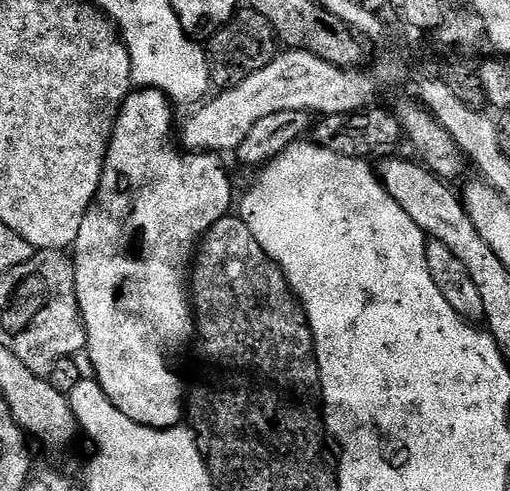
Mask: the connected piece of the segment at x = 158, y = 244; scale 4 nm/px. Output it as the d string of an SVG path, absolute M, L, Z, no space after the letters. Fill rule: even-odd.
M132 90L127 93L127 99L123 101L123 105L121 106L121 110L119 111L119 117L115 120L115 129L113 130L113 134L111 135L111 144L107 148L107 157L105 158L105 162L103 163L103 173L101 174L101 182L99 183L99 193L95 196L95 203L92 204L90 210L85 214L85 222L81 222L81 230L77 234L77 238L75 239L75 243L73 245L73 253L75 252L75 256L73 255L73 267L75 270L75 298L76 302L79 304L79 314L83 322L83 329L87 332L87 347L85 349L85 356L88 356L91 359L91 368L95 373L93 373L94 379L98 381L98 384L103 391L104 395L107 396L109 402L113 404L113 406L117 410L121 410L121 414L125 414L125 418L129 418L133 422L137 422L141 426L149 426L150 428L178 428L180 427L181 421L185 416L185 380L183 384L183 380L179 377L179 355L183 352L183 347L190 345L193 340L193 305L189 299L189 269L193 264L193 257L196 255L197 248L196 245L191 245L194 240L198 241L202 238L203 235L207 231L210 230L212 226L215 225L216 222L222 216L228 215L232 211L233 208L233 200L231 204L231 180L227 177L227 172L223 169L223 164L218 155L215 154L184 154L182 151L177 152L175 149L171 148L170 140L171 140L171 108L172 105L168 103L166 99L160 93L154 90Z

